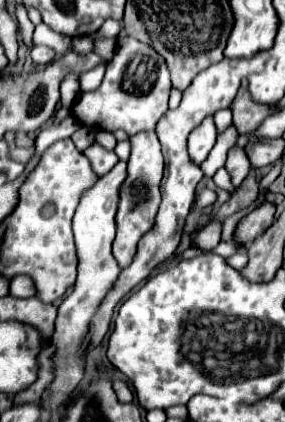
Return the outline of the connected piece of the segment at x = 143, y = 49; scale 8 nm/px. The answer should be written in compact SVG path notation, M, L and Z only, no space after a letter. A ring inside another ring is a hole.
M121 37L119 39L119 51L115 57L107 63L107 71L103 77L103 83L91 91L91 93L81 93L77 99L73 113L75 117L93 129L105 129L105 131L115 131L123 129L129 137L133 137L139 131L151 131L155 129L157 121L167 113L167 101L169 101L169 91L171 91L171 81L169 81L169 69L165 65L165 59L151 47L145 45L133 37ZM133 57L153 57L153 77L149 69L145 69L145 75L141 71L133 71L133 77L129 73Z

